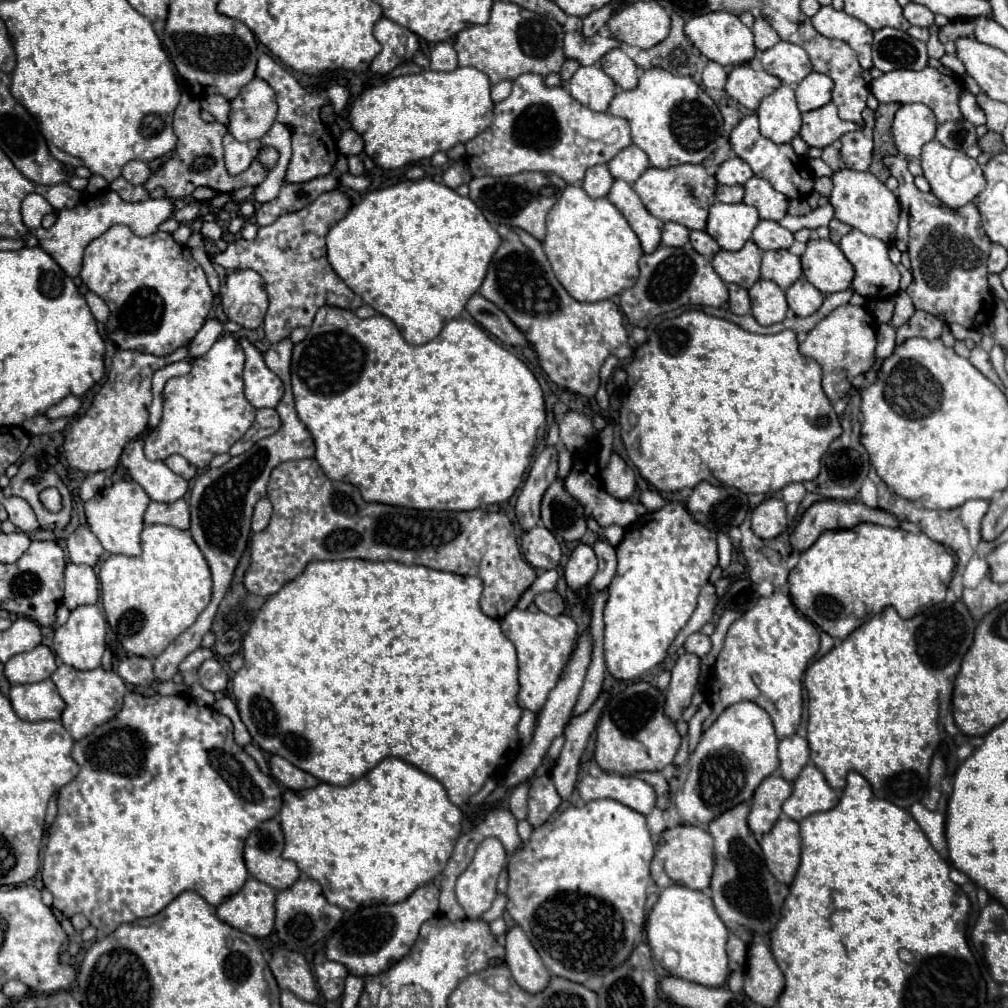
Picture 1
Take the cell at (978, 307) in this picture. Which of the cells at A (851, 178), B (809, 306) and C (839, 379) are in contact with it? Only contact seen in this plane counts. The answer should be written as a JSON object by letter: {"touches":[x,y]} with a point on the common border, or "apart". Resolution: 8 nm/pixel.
{"A":{"touches":[898,201]},"B":"apart","C":"apart"}

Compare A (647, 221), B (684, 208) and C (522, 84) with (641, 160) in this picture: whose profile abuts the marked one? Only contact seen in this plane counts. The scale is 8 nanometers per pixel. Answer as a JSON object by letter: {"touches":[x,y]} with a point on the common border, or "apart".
{"A":{"touches":[623,180]},"B":{"touches":[640,174]},"C":{"touches":[618,152]}}

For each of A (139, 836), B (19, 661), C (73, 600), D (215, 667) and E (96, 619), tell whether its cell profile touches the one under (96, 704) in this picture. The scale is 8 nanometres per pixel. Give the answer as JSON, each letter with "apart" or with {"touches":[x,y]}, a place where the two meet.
{"A":{"touches":[106,720]},"B":{"touches":[54,670]},"C":"apart","D":"apart","E":{"touches":[77,667]}}

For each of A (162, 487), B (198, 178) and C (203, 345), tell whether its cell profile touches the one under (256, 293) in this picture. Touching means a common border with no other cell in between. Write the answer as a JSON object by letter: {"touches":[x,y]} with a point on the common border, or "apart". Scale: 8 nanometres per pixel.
{"A":"apart","B":"apart","C":{"touches":[235,322]}}

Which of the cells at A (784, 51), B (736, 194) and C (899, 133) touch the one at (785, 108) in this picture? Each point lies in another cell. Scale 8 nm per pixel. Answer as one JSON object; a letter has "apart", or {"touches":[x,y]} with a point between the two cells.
{"A":{"touches":[788,84]},"B":"apart","C":"apart"}

